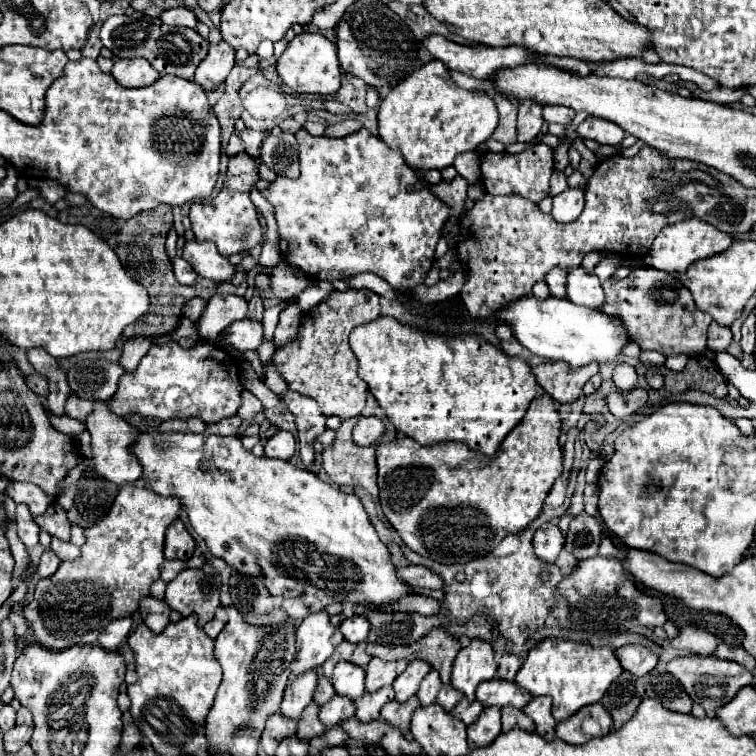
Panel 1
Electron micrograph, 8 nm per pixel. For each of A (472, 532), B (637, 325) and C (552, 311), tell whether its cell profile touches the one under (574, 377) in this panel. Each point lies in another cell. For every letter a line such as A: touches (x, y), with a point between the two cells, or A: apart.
A: touches (550, 396)
B: apart
C: touches (570, 365)

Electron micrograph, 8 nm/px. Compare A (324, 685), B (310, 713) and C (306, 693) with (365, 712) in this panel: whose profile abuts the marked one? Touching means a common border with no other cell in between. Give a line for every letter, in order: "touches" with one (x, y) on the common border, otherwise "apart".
A: apart
B: apart
C: apart

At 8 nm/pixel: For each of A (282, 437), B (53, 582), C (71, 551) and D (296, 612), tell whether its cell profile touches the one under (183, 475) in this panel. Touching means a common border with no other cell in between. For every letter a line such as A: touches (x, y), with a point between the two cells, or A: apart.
A: touches (276, 458)
B: touches (165, 496)
C: apart
D: touches (301, 602)

